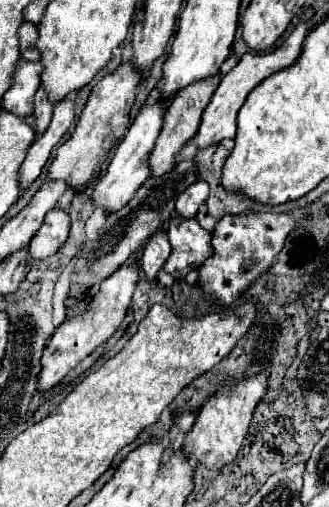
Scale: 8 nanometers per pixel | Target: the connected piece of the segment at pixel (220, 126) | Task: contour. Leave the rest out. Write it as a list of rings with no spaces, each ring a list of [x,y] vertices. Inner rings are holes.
[[[312,21],[300,23],[292,31],[292,35],[276,51],[272,51],[272,53],[264,53],[264,55],[262,53],[246,53],[246,55],[242,55],[240,61],[238,61],[238,65],[228,75],[222,77],[222,81],[220,81],[218,89],[214,91],[208,107],[202,113],[202,123],[198,127],[198,133],[186,145],[196,147],[198,151],[202,151],[206,147],[218,145],[222,139],[234,139],[236,137],[236,115],[238,115],[240,107],[244,105],[248,93],[258,83],[262,83],[266,77],[270,77],[272,73],[276,73],[276,71],[280,71],[280,69],[284,69],[284,67],[288,67],[288,65],[292,65],[296,61],[296,57],[300,55],[300,49],[302,49],[302,41],[304,41],[306,33],[310,31],[310,27],[312,27]]]

